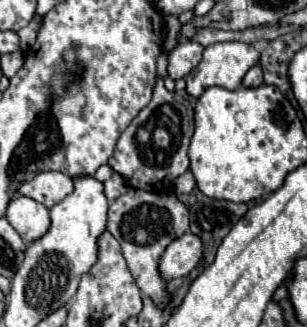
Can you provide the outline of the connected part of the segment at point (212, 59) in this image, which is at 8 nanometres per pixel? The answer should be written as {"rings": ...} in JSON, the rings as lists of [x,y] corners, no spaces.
{"rings":[[[227,41],[227,43],[213,43],[209,47],[205,47],[203,51],[203,59],[201,63],[185,77],[185,91],[191,97],[199,97],[207,87],[223,87],[223,89],[237,89],[241,87],[241,81],[245,77],[245,73],[257,65],[259,61],[259,51],[253,45],[247,43],[235,43],[235,41]]]}

